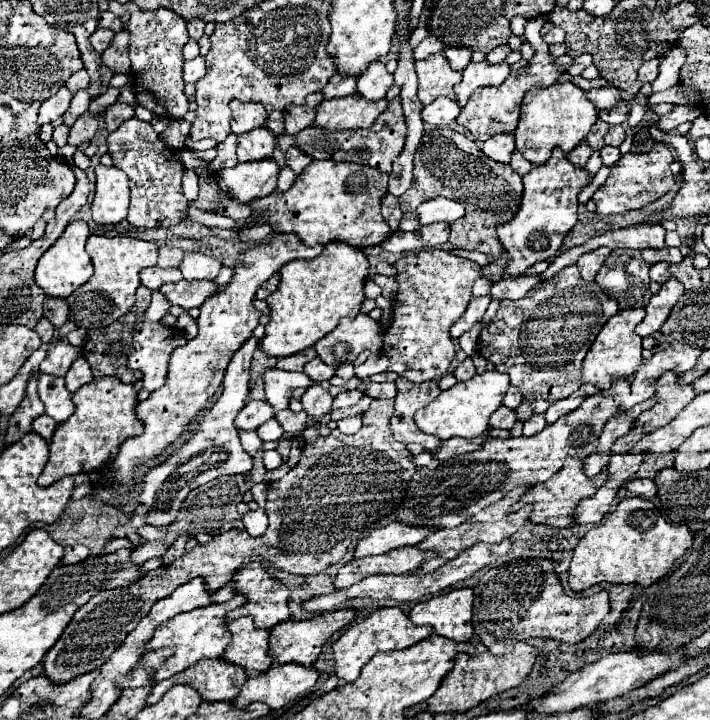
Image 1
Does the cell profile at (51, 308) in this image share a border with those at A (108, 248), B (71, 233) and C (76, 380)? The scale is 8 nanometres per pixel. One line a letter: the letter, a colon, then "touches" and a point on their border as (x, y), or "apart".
A: touches (68, 309)
B: touches (57, 296)
C: apart

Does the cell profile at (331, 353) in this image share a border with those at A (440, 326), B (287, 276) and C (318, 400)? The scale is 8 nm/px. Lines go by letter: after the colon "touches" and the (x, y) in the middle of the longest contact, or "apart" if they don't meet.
A: touches (382, 340)
B: touches (335, 327)
C: apart

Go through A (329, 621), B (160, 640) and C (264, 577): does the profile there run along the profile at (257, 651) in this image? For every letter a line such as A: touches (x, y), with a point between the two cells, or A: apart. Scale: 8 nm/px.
A: touches (268, 646)
B: touches (229, 641)
C: touches (253, 621)

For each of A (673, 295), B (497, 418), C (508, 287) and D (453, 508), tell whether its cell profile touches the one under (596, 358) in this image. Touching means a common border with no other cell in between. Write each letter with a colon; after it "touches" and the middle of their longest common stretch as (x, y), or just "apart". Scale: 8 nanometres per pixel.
A: touches (639, 323)
B: apart
C: apart
D: touches (612, 382)

